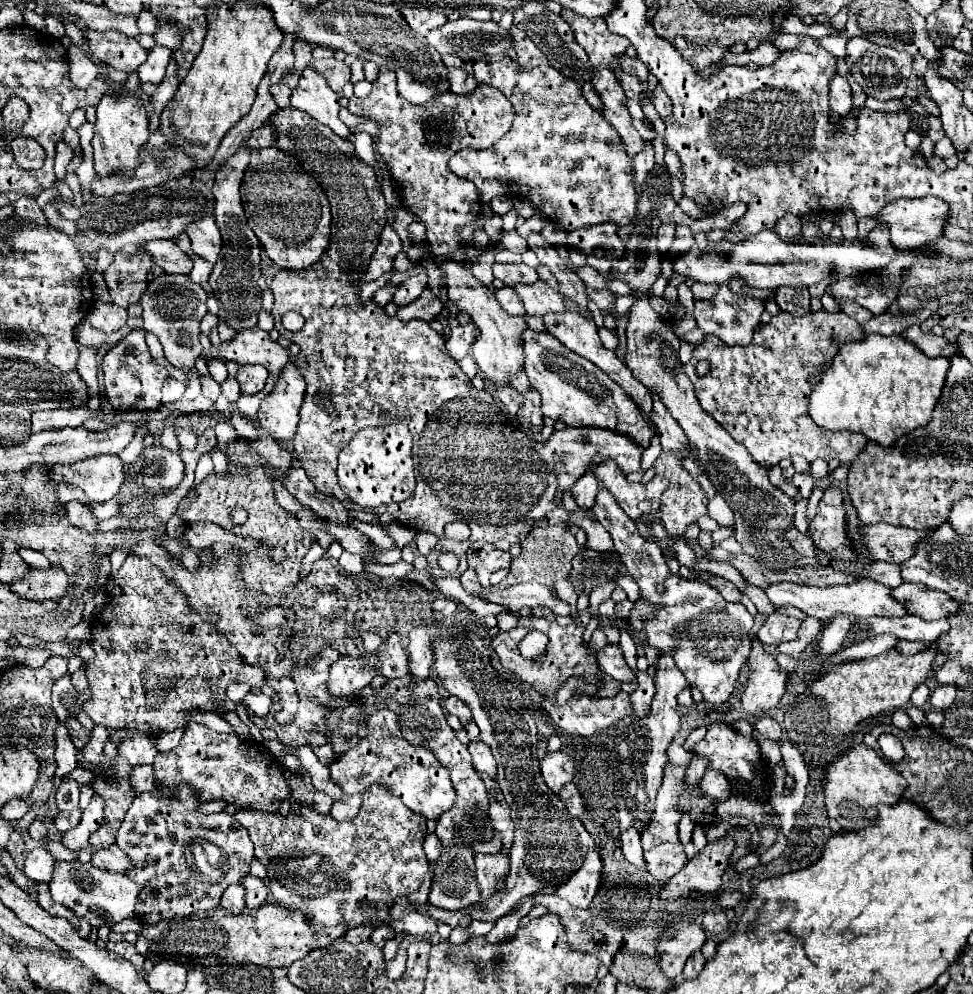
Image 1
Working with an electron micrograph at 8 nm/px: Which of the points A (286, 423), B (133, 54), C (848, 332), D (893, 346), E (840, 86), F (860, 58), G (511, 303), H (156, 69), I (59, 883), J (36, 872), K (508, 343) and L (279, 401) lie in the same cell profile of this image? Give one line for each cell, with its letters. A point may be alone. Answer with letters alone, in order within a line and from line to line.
A L
B
C
D
E
F
G
H
I
J
K

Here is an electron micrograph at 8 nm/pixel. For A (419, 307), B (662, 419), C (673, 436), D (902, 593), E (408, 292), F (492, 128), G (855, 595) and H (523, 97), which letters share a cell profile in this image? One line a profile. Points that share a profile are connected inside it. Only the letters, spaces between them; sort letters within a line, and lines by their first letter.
A
B C
D
E
F
G
H

